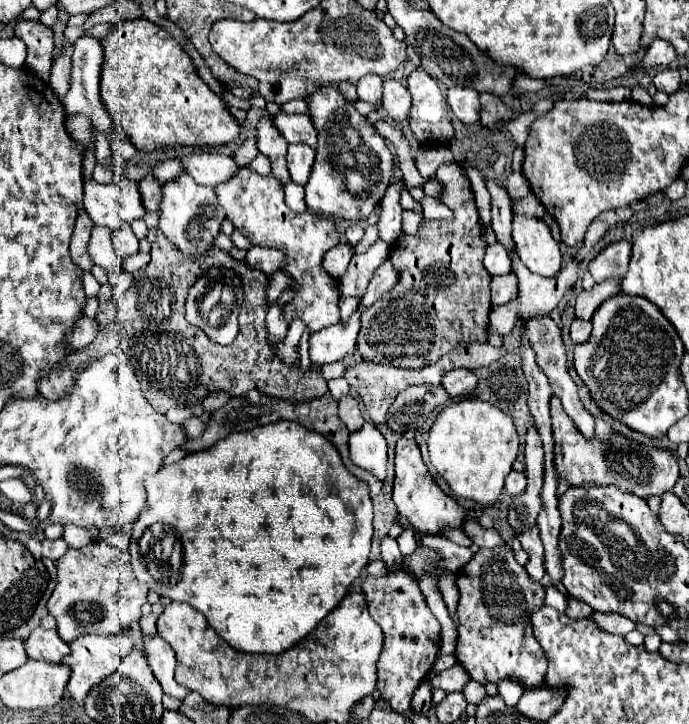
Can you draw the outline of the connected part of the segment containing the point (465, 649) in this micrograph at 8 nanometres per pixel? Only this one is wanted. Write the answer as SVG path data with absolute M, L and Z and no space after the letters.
M508 546L480 548L474 558L456 572L460 590L458 604L458 646L456 660L480 684L500 680L518 680L526 690L542 686L546 672L546 654L534 640L530 614L544 604L544 588L532 582L526 568L514 558Z

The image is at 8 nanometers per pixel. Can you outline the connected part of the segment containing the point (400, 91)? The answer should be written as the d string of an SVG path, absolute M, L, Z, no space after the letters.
M386 80L384 82L384 94L382 94L382 106L394 118L396 122L402 122L408 118L410 112L410 94L398 80Z

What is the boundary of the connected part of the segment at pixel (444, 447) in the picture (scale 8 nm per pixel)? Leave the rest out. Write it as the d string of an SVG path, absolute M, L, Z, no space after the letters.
M462 400L444 408L428 436L430 462L458 498L492 506L518 456L518 432L512 418L484 400Z

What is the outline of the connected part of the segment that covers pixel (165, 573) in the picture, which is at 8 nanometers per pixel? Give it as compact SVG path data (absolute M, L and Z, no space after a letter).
M282 420L266 426L258 426L250 432L230 434L226 440L220 440L208 450L186 454L180 462L160 468L156 474L144 478L146 488L146 506L134 522L130 536L130 558L134 574L140 582L146 582L150 590L160 596L168 596L176 602L186 602L200 610L208 624L226 640L232 648L252 654L278 654L286 648L304 640L320 622L326 618L334 606L346 596L350 584L362 574L368 564L370 542L372 542L372 500L368 494L366 482L352 476L342 460L338 450L318 432L306 430L298 422Z

